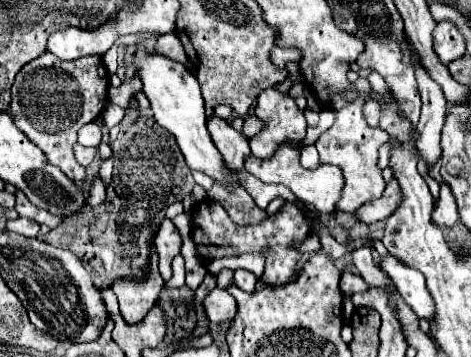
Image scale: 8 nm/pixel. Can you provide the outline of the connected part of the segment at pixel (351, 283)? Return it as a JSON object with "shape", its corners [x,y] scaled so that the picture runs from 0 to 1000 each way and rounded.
{"shape":[[[732,759],[724,768],[720,807],[728,824],[739,821],[745,826],[786,810],[783,798],[769,782],[766,773]]]}

